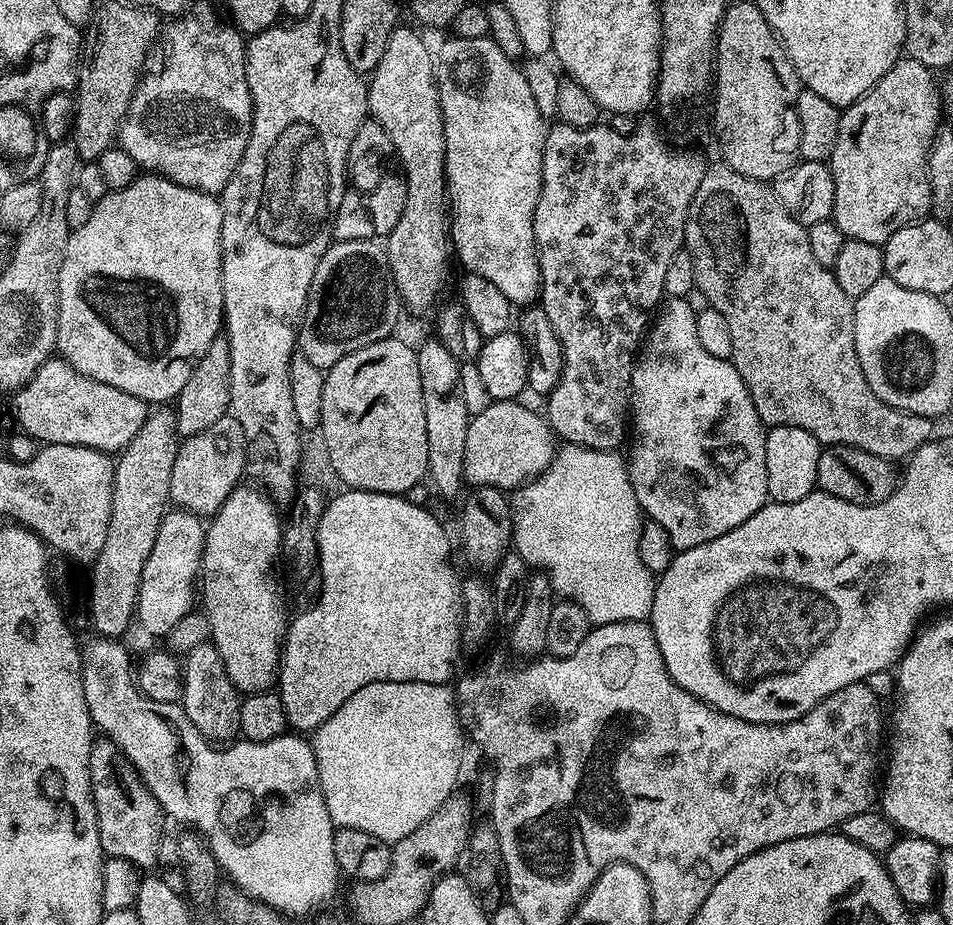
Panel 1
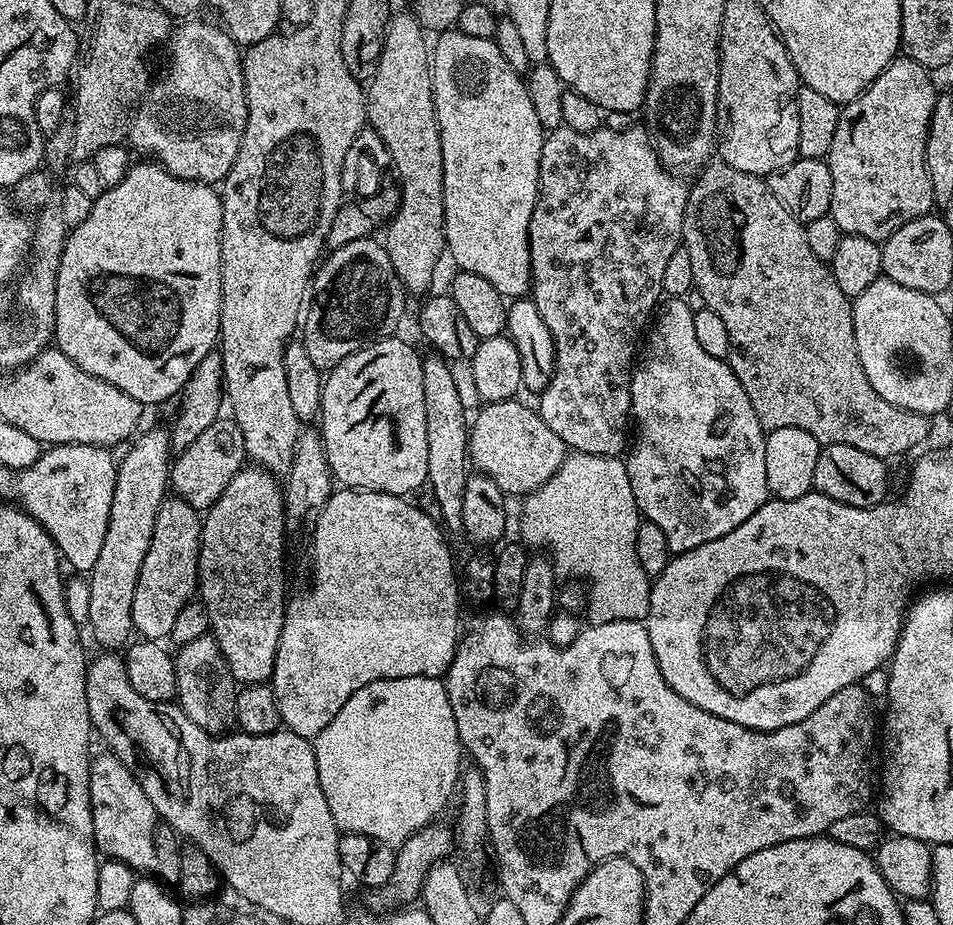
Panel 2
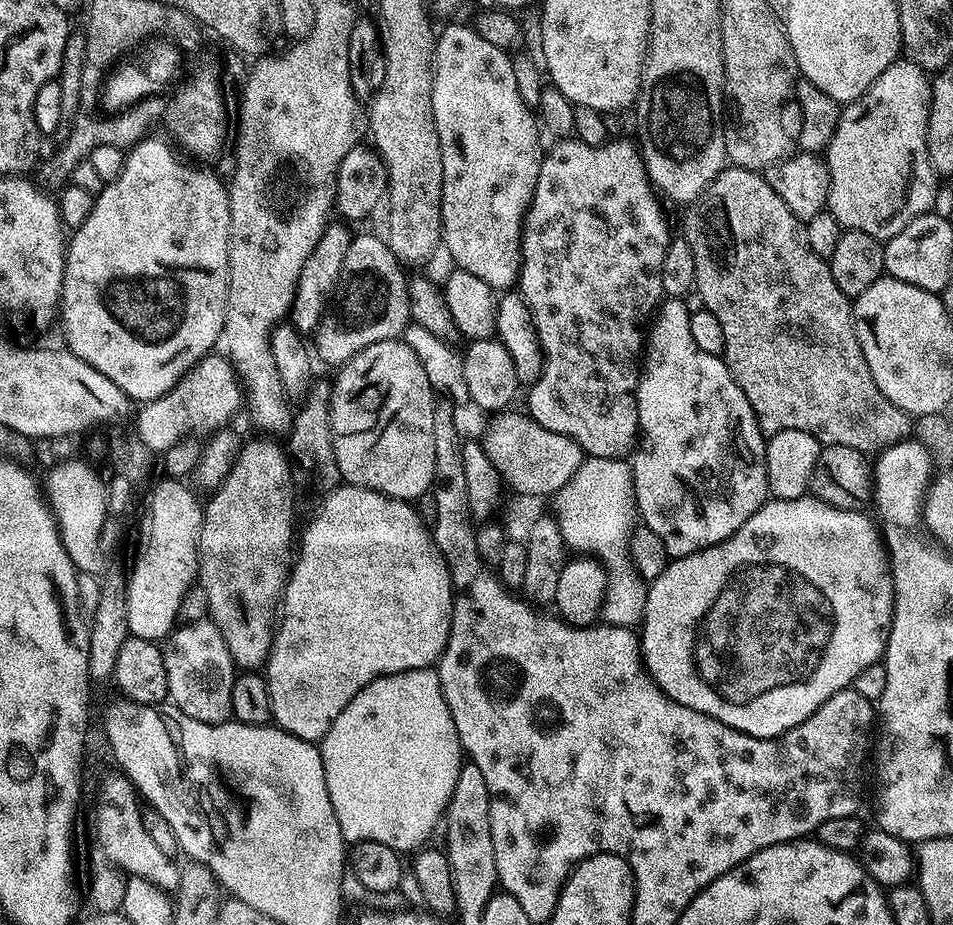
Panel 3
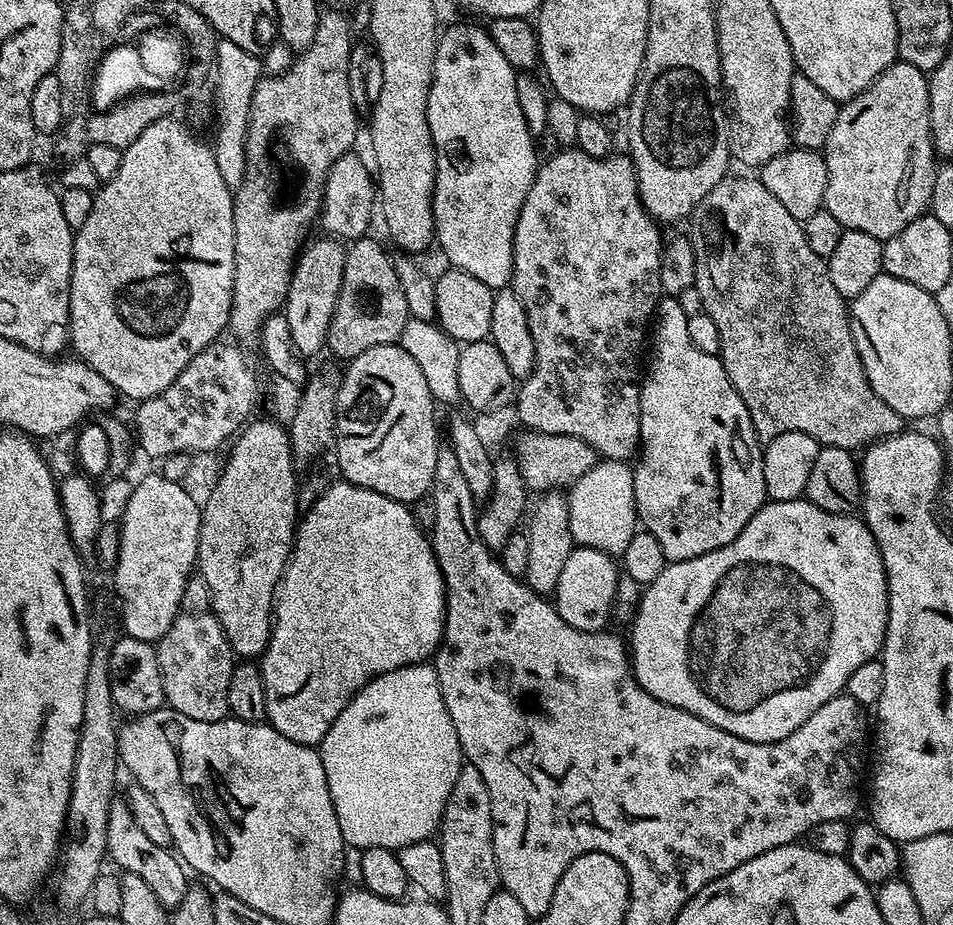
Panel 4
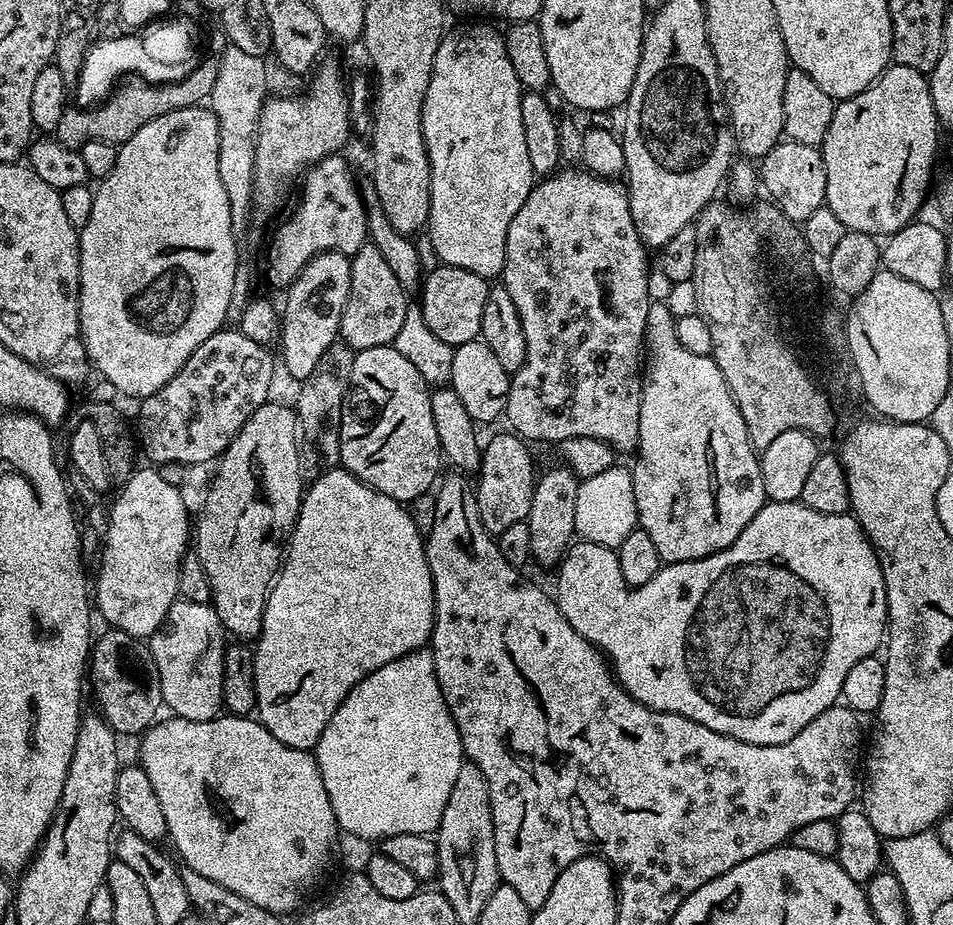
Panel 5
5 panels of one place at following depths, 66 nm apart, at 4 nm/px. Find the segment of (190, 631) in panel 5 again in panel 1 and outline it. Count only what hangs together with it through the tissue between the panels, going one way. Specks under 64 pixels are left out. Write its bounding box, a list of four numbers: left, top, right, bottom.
[183,642,241,742]

